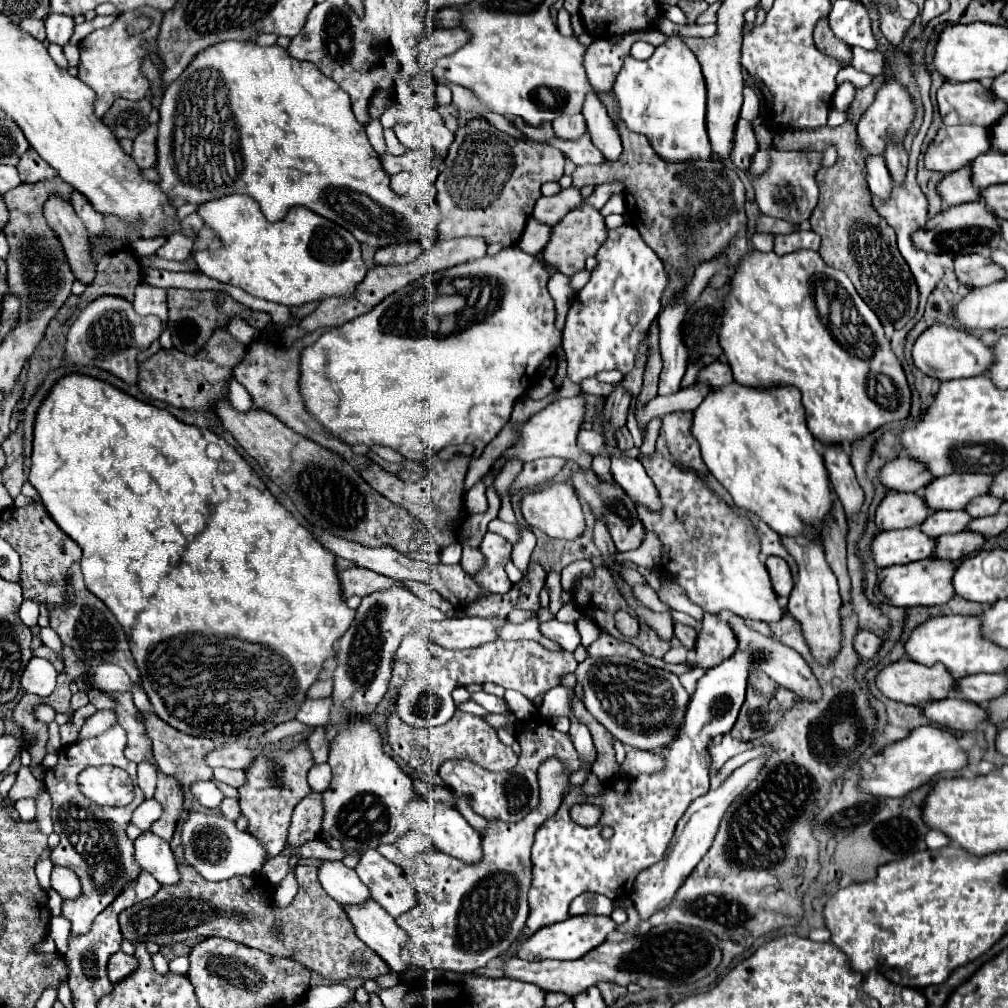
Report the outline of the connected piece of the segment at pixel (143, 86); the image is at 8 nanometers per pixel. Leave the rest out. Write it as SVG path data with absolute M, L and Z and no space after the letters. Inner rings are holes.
M144 8L142 12L130 10L118 16L114 24L102 30L94 30L80 42L80 64L78 64L78 80L88 84L96 92L96 102L94 102L94 114L104 116L106 110L112 106L116 98L126 98L126 100L140 100L148 94L148 80L140 72L140 62L148 52L140 46L144 40L152 44L152 52L156 52L156 36L160 30L162 22L162 12L156 12L152 8ZM140 16L150 18L150 28L138 32L138 34L128 34L126 32L126 22L132 22Z

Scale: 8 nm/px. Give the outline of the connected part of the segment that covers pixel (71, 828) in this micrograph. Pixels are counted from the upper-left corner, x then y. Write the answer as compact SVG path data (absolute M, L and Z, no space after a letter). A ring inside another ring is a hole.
M114 726L106 730L104 734L88 740L80 740L76 744L70 744L66 748L60 748L58 752L58 764L46 770L44 774L44 786L48 794L52 796L52 822L54 832L56 826L60 828L60 844L52 848L50 860L58 866L66 866L74 870L82 882L82 896L78 900L64 900L62 902L62 916L70 920L70 936L82 936L92 928L94 918L124 890L124 886L134 880L140 872L140 866L134 860L134 846L132 840L126 836L126 824L132 818L132 812L138 804L144 802L144 794L140 788L136 788L134 800L124 806L110 810L106 806L98 806L90 802L86 796L80 794L76 786L78 774L86 766L100 766L100 764L112 764L118 768L124 768L132 780L136 780L136 762L124 758L126 748L126 732L120 726Z

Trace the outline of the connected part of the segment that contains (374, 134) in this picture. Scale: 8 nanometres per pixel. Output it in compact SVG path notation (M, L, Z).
M370 120L370 124L366 126L366 134L370 138L370 144L372 148L378 152L378 154L384 154L386 152L386 142L384 142L384 126L380 124L380 120Z

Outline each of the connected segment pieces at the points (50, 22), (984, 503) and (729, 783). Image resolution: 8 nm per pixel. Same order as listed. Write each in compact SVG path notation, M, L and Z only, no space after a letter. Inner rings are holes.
M50 14L46 20L46 38L54 44L68 44L74 32L74 20L66 14Z
M984 494L984 496L974 498L964 510L966 510L972 518L982 518L982 516L992 516L992 514L996 514L998 508L1000 508L1000 504L1002 504L1002 500Z
M756 758L756 760L746 762L744 766L734 770L732 776L726 782L722 782L718 788L710 790L708 794L696 798L688 806L688 810L684 812L684 816L680 818L680 822L676 826L676 834L674 834L674 838L670 842L670 848L668 848L666 856L658 864L642 870L638 874L638 878L636 878L636 884L634 884L634 890L632 890L632 900L634 900L634 904L636 904L638 912L640 912L642 922L646 922L654 912L658 912L658 910L662 910L664 906L670 904L670 900L674 898L676 890L682 886L686 876L696 868L696 864L702 860L704 852L710 848L726 808L756 778L756 774L760 772L762 764L764 764L764 758Z

